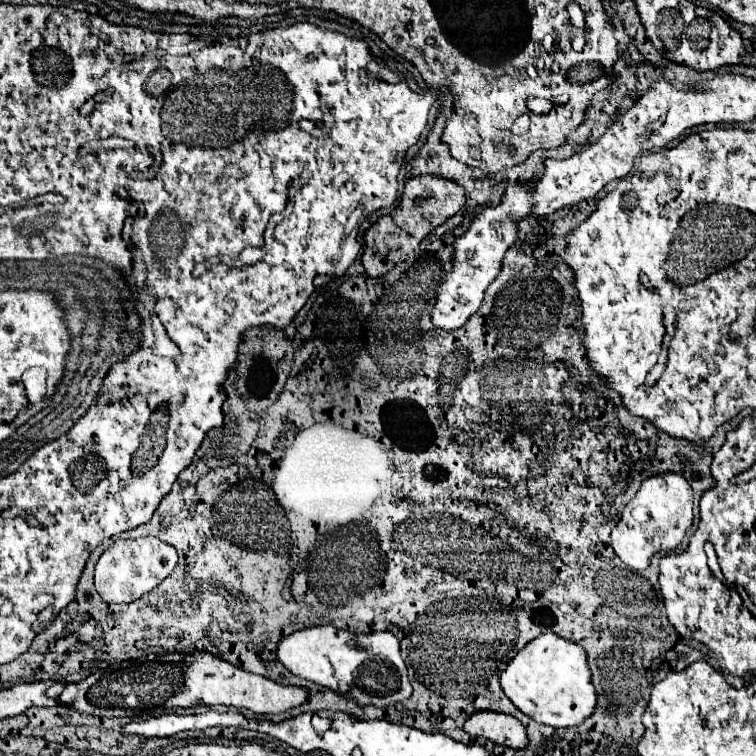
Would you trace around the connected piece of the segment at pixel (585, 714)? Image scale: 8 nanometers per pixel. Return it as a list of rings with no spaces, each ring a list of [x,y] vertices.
[[[551,632],[527,642],[499,674],[499,682],[505,696],[523,714],[533,718],[535,722],[555,728],[569,728],[581,724],[593,714],[597,702],[585,650],[579,644],[563,640]]]

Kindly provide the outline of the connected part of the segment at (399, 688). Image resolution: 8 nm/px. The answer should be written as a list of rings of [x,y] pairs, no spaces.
[[[335,626],[303,628],[279,642],[277,660],[305,680],[353,698],[357,706],[387,706],[407,700],[413,692],[399,652],[399,640],[389,630],[351,634]]]

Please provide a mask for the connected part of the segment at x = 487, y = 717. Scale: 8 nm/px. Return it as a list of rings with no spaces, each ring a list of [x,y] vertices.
[[[475,712],[465,724],[463,730],[471,736],[483,736],[495,744],[509,748],[525,748],[529,744],[523,724],[517,718],[511,718],[501,712]]]

